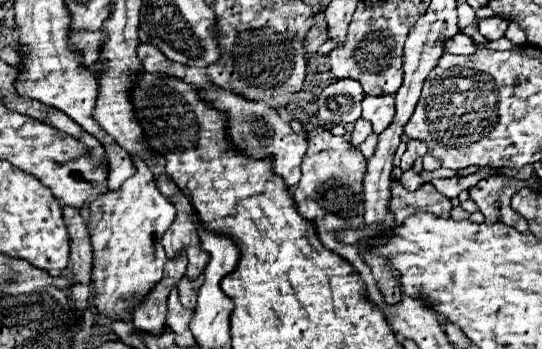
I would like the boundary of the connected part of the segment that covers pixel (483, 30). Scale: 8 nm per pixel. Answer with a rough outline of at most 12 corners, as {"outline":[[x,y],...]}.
{"outline":[[503,17],[479,21],[479,33],[491,41],[505,35],[509,21]]}

